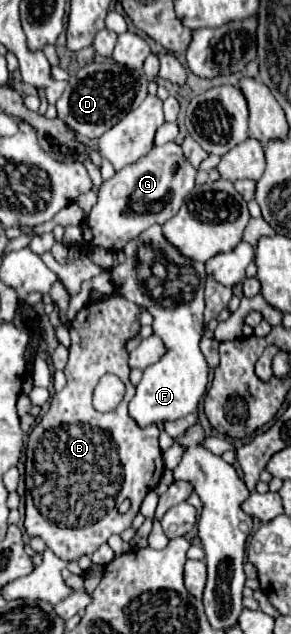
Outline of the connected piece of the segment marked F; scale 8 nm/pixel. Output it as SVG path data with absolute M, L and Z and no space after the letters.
M159 225L147 229L145 235L141 233L139 239L133 241L133 247L129 243L125 255L127 261L111 269L113 285L125 299L145 307L153 315L153 333L159 335L167 347L167 353L143 371L143 379L135 387L135 397L129 401L129 417L139 427L161 427L167 421L193 413L207 387L209 367L199 351L205 309L205 265L183 257L169 245Z

